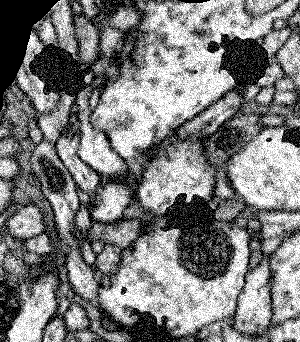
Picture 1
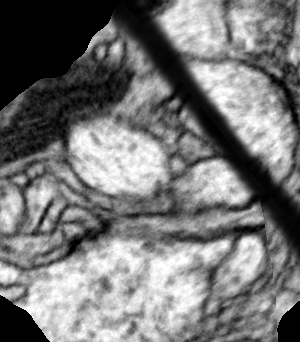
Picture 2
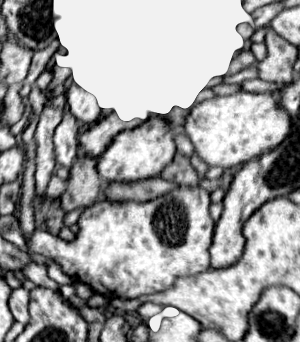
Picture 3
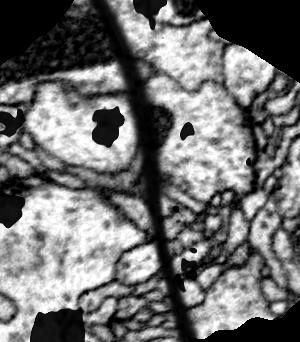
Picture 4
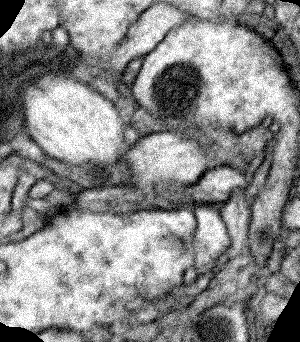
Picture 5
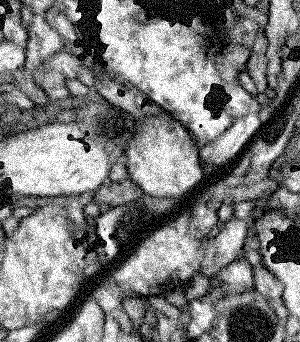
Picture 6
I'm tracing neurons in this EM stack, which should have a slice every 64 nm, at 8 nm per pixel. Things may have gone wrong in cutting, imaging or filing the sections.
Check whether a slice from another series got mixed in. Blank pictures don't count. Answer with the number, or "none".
none

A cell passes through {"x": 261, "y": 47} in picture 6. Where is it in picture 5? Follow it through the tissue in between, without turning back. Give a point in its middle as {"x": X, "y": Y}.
{"x": 209, "y": 238}

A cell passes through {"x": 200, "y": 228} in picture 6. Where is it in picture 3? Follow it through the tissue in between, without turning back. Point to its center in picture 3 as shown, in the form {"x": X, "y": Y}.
{"x": 85, "y": 189}

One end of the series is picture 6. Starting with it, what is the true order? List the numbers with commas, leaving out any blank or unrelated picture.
6, 1, 5, 2, 3, 4

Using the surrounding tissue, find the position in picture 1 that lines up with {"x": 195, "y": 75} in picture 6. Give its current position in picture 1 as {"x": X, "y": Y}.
{"x": 148, "y": 90}

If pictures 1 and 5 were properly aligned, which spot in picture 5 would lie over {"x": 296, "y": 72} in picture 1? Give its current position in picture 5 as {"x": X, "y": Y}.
{"x": 1, "y": 192}

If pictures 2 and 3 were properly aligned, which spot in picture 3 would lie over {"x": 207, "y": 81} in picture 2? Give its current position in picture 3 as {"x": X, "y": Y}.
{"x": 159, "y": 268}

